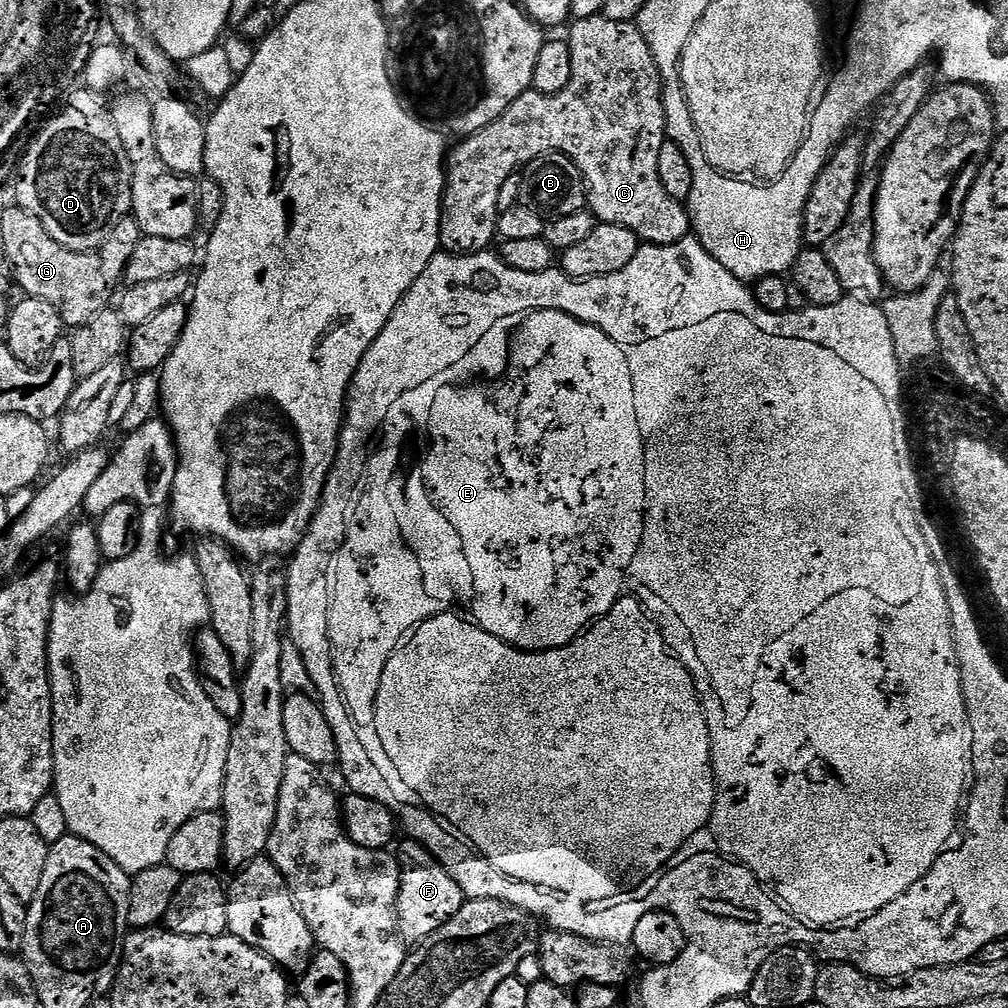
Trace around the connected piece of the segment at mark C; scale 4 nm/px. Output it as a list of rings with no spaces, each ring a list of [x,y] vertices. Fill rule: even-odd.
[[[603,14],[576,20],[571,25],[571,28],[572,73],[570,74],[570,86],[566,86],[566,90],[562,90],[562,94],[554,94],[553,96],[547,96],[535,90],[524,92],[522,98],[518,98],[518,102],[514,102],[510,106],[510,110],[506,110],[506,114],[502,114],[502,118],[498,118],[498,122],[490,122],[490,126],[486,126],[486,130],[478,130],[478,134],[463,137],[459,141],[460,145],[453,152],[451,149],[447,153],[444,204],[440,207],[440,246],[443,251],[451,252],[453,256],[473,256],[476,252],[489,251],[493,247],[491,245],[492,239],[495,241],[498,236],[496,223],[499,222],[502,211],[500,195],[504,192],[504,183],[516,171],[517,175],[531,160],[547,152],[561,152],[562,154],[566,154],[578,166],[578,170],[584,176],[585,184],[588,185],[587,207],[599,223],[626,226],[626,230],[630,230],[635,236],[639,236],[641,241],[649,244],[673,244],[674,242],[685,239],[689,235],[690,221],[688,219],[687,207],[681,201],[669,196],[665,187],[662,186],[662,182],[659,181],[658,154],[667,137],[666,114],[664,113],[665,92],[660,78],[660,69],[657,68],[654,62],[652,51],[646,42],[646,38],[642,35],[635,23],[610,21]]]

